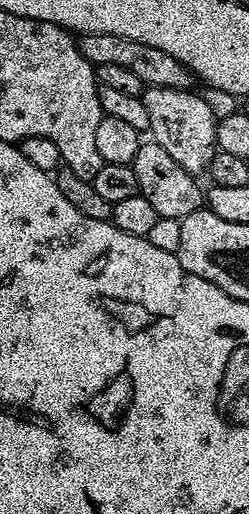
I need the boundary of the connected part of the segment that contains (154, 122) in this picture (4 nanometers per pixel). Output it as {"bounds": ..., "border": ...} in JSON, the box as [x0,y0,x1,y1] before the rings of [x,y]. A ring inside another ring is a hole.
{"bounds":[140,87,218,174],"border":[[[146,87],[140,98],[143,106],[147,106],[149,132],[156,144],[163,146],[163,150],[183,166],[183,170],[201,174],[206,171],[217,148],[218,117],[213,116],[212,106],[195,93],[193,90],[184,92],[174,88]]]}

